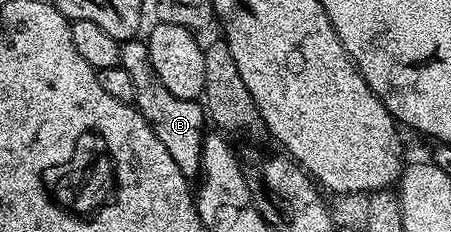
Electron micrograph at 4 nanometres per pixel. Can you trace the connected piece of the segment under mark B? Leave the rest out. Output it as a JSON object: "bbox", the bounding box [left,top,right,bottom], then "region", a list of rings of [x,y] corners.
{"bbox":[120,38,207,177],"region":[[[134,38],[121,44],[120,64],[127,74],[131,74],[131,82],[135,85],[133,104],[151,130],[155,130],[155,138],[167,146],[167,154],[171,154],[175,166],[179,166],[185,176],[200,177],[201,151],[207,135],[207,113],[204,107],[197,100],[175,98],[175,94],[171,94],[171,90],[159,82],[159,74],[155,74],[155,66],[151,66],[149,46],[144,39]]]}

